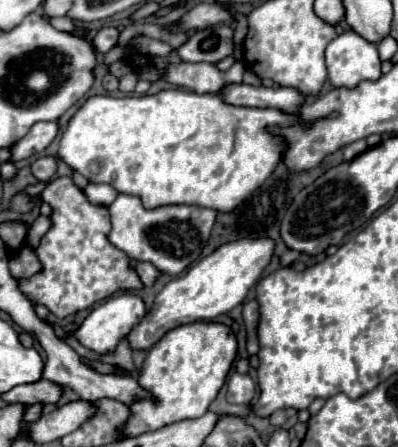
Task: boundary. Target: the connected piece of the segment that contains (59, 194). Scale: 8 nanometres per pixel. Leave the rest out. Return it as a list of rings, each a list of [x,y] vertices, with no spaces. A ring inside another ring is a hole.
[[[56,178],[50,182],[42,192],[42,200],[54,210],[50,216],[54,226],[42,236],[38,246],[38,258],[44,270],[28,280],[20,280],[22,294],[32,302],[44,304],[56,318],[66,318],[78,310],[90,308],[118,290],[142,288],[126,254],[108,242],[110,216],[106,206],[90,204],[70,178]]]

